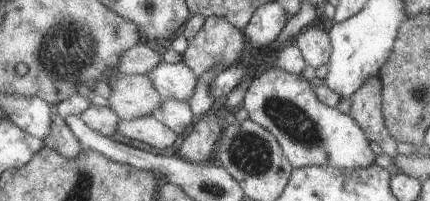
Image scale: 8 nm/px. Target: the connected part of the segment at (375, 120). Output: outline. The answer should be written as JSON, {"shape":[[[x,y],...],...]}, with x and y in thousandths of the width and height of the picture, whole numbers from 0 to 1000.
{"shape":[[[860,388],[816,478],[819,532],[812,567],[830,597],[860,701],[874,701],[893,766],[921,786],[923,701],[898,642],[886,483],[886,388]]]}

